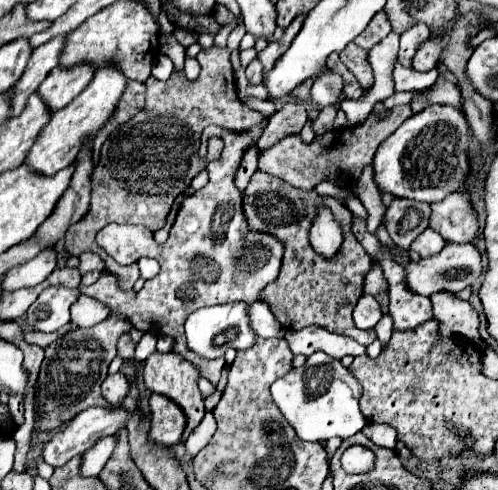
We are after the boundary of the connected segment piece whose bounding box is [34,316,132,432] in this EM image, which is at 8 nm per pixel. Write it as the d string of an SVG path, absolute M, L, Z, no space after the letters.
M110 316L108 320L92 326L92 328L72 328L68 334L62 334L58 342L52 342L50 346L44 348L44 362L40 366L40 378L38 378L38 392L36 392L36 422L34 422L34 432L50 432L62 426L68 416L76 416L82 410L90 406L108 406L108 402L100 394L100 384L108 376L108 366L112 358L116 356L116 344L118 338L128 332L132 324L126 318L120 316Z

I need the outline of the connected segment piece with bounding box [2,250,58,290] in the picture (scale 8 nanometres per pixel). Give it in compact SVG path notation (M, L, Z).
M42 250L40 254L36 254L36 258L10 268L2 278L2 290L20 290L40 284L56 268L56 262L56 250Z

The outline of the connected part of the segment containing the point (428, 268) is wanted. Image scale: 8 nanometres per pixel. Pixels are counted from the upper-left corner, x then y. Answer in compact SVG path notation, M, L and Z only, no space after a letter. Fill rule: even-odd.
M446 244L442 252L428 256L428 258L410 258L410 262L404 266L404 280L408 282L408 290L414 294L424 294L432 296L440 290L448 292L460 292L468 288L476 278L482 276L482 266L480 266L480 252L472 244ZM446 272L452 272L448 278Z

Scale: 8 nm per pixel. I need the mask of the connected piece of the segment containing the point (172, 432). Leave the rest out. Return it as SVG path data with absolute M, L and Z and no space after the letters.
M152 394L150 396L150 440L162 446L174 446L180 442L182 432L186 428L184 412L166 396Z

